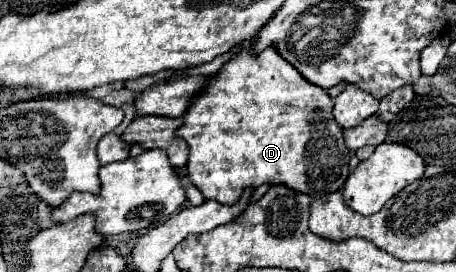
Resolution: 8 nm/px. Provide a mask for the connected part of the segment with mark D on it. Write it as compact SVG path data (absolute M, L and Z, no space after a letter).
M239 46L219 72L207 78L203 90L189 102L183 124L177 128L177 136L189 146L187 176L201 190L207 200L221 204L233 204L241 198L241 192L249 186L261 184L285 184L311 198L341 190L349 176L349 150L343 142L343 132L331 116L331 96L307 82L295 66L279 56L275 46L257 54L251 46Z

